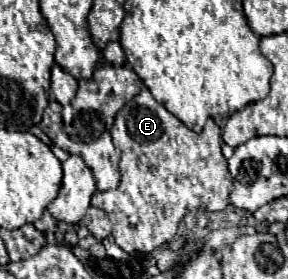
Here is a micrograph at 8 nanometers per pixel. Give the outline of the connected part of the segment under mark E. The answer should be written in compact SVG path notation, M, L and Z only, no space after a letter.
M142 88L118 114L112 126L114 146L122 152L120 156L120 184L108 192L96 192L92 196L92 206L102 208L112 222L114 242L128 254L140 252L150 254L158 246L170 242L178 230L180 220L192 208L208 208L212 212L224 210L228 206L228 196L232 192L232 178L222 156L222 130L210 118L200 134L188 130L176 116L172 116L162 104L154 100L148 88Z

